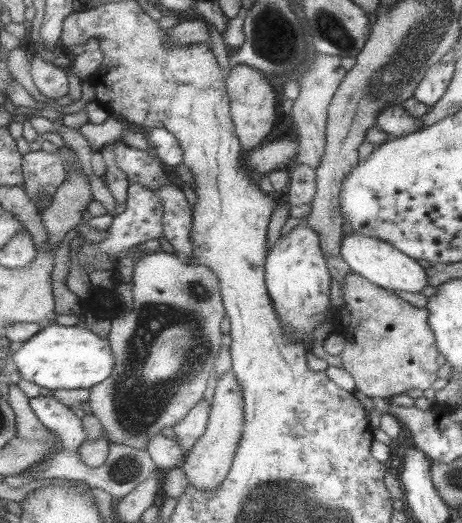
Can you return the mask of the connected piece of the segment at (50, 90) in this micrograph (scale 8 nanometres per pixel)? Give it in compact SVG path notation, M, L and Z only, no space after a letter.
M40 54L32 61L35 85L47 98L60 99L70 93L70 69L48 62Z

